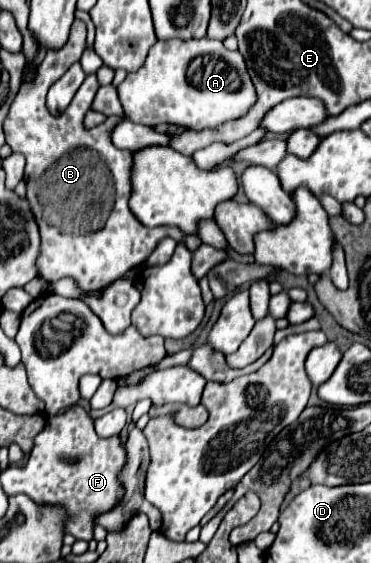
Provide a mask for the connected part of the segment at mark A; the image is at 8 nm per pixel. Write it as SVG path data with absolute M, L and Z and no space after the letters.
M158 40L142 68L130 72L118 86L126 118L146 126L178 124L188 130L216 128L228 120L242 118L256 102L256 88L246 72L242 54L226 50L220 40Z

